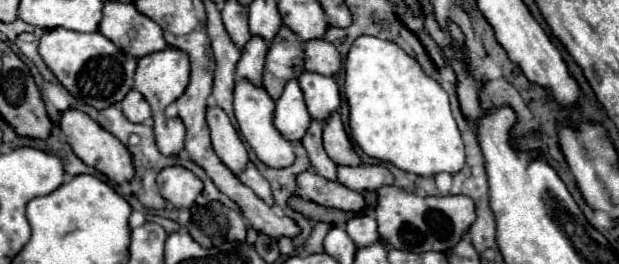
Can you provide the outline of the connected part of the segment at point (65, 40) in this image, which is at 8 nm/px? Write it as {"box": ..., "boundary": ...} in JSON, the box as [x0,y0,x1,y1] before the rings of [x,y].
{"box":[39,27,137,109],"boundary":[[[63,27],[45,31],[39,43],[39,55],[43,57],[49,71],[57,81],[77,99],[85,101],[95,109],[105,109],[121,103],[125,95],[133,89],[133,75],[137,69],[137,59],[117,49],[99,31],[79,33]]]}

